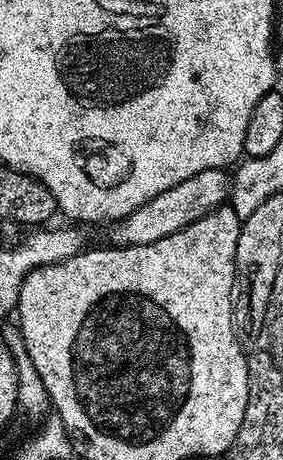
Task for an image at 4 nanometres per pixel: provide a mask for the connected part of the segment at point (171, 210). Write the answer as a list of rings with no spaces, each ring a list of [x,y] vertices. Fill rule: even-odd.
[[[219,167],[202,169],[202,173],[194,173],[194,177],[186,177],[186,181],[178,181],[178,185],[158,193],[158,197],[150,197],[150,201],[146,201],[146,205],[134,209],[134,213],[130,213],[124,219],[115,220],[111,224],[111,242],[116,245],[133,247],[162,241],[162,237],[170,237],[170,233],[178,233],[182,229],[186,229],[186,225],[194,225],[194,221],[225,206],[229,199],[229,172]]]

